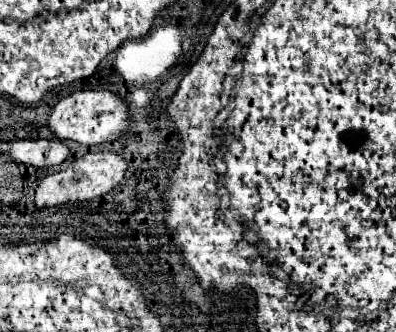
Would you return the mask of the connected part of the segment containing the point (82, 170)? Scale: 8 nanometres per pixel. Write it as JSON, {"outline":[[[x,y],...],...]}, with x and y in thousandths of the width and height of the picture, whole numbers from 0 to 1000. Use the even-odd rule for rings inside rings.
{"outline":[[[285,455],[220,461],[205,479],[194,479],[174,509],[109,533],[88,569],[88,617],[93,630],[129,630],[129,623],[149,623],[164,611],[184,611],[184,605],[245,599],[265,587],[270,575],[280,575],[311,539],[316,509],[321,509],[321,491]]]}

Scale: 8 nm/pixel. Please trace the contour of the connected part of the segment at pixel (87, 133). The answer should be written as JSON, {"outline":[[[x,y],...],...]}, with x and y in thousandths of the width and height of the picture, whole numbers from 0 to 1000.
{"outline":[[[194,274],[149,298],[134,316],[119,358],[119,383],[144,419],[179,419],[215,437],[290,425],[326,383],[321,316],[306,304],[306,292],[275,274]]]}

